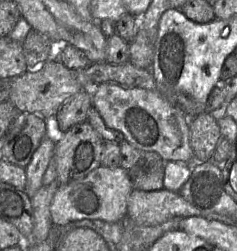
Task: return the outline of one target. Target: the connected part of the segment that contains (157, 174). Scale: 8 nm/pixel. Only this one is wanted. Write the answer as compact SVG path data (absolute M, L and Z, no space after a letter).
M141 152L137 164L127 170L133 182L134 189L156 191L164 188L165 162L155 152Z

